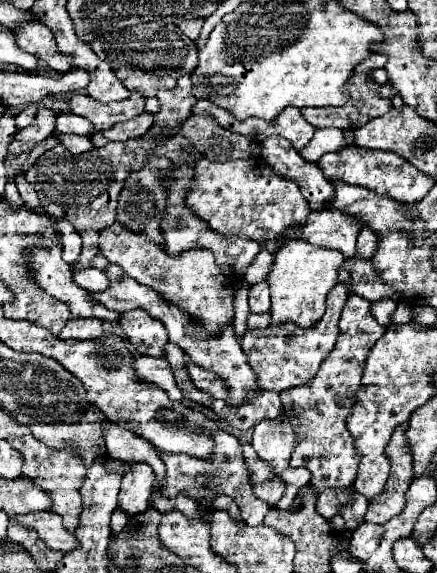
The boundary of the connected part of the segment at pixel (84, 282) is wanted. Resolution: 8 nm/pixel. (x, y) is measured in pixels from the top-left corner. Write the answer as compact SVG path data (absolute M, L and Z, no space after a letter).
M88 267L84 271L76 271L74 273L74 281L80 285L80 287L86 287L88 291L106 291L108 287L108 277L104 271L96 269L96 267Z

